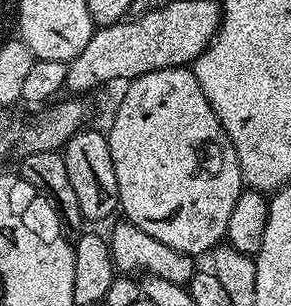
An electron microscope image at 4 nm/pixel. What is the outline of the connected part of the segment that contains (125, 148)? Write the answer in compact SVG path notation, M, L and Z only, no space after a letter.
M188 66L168 67L152 71L132 80L126 87L129 88L126 89L125 96L122 97L121 104L118 105L117 112L113 115L113 124L110 125L109 131L107 130L109 148L111 149L111 165L115 165L115 181L119 181L120 214L128 222L143 229L143 233L147 233L147 237L155 237L155 241L163 241L163 245L171 245L171 249L179 249L179 253L194 257L202 255L225 239L227 221L231 221L231 209L235 209L235 201L239 201L243 190L239 157L235 153L227 133L221 128L221 122L215 117L207 97L203 97L203 89L199 89L199 81L193 76L193 72Z

